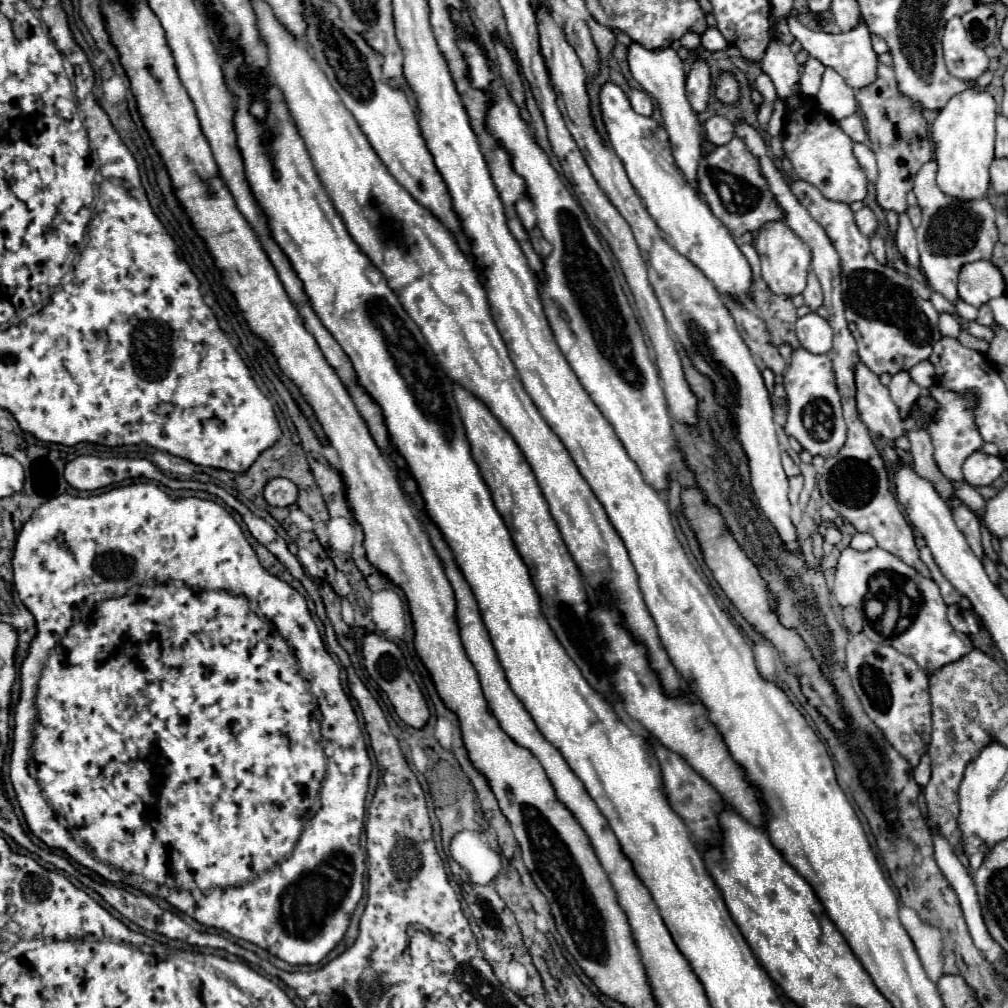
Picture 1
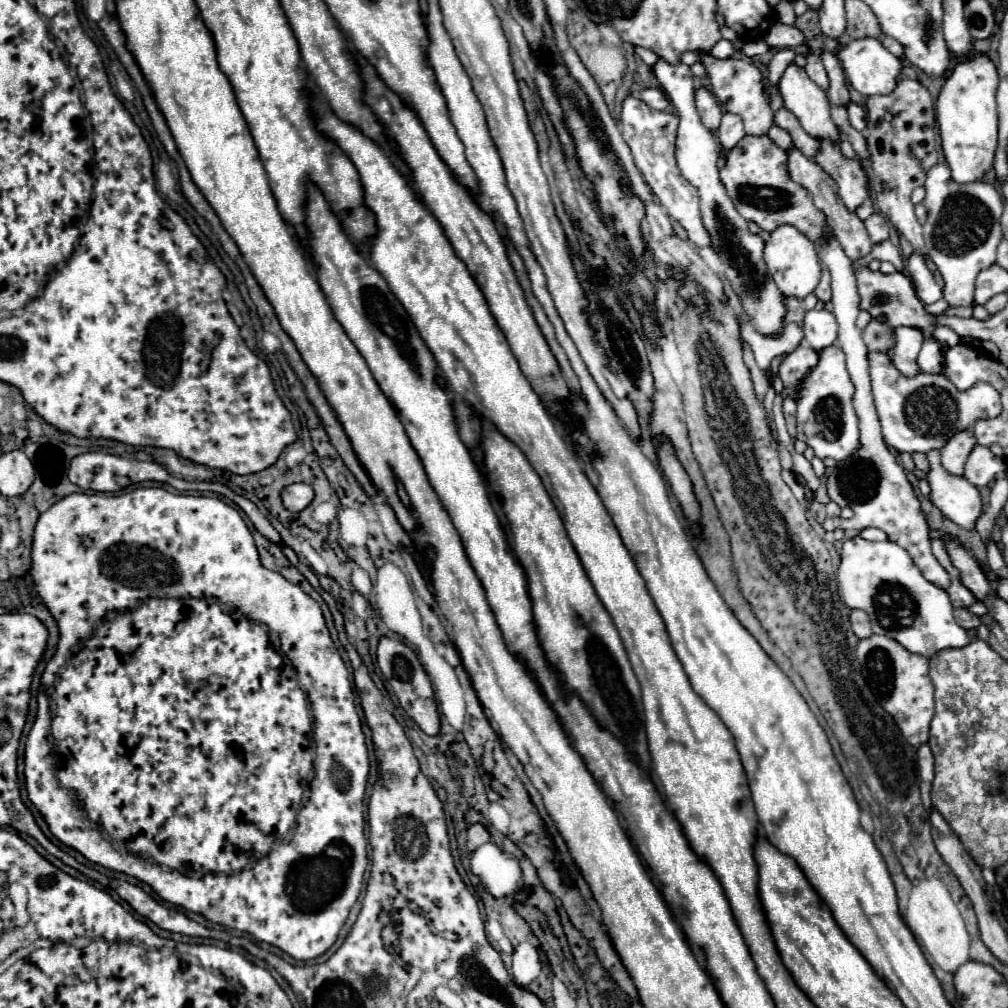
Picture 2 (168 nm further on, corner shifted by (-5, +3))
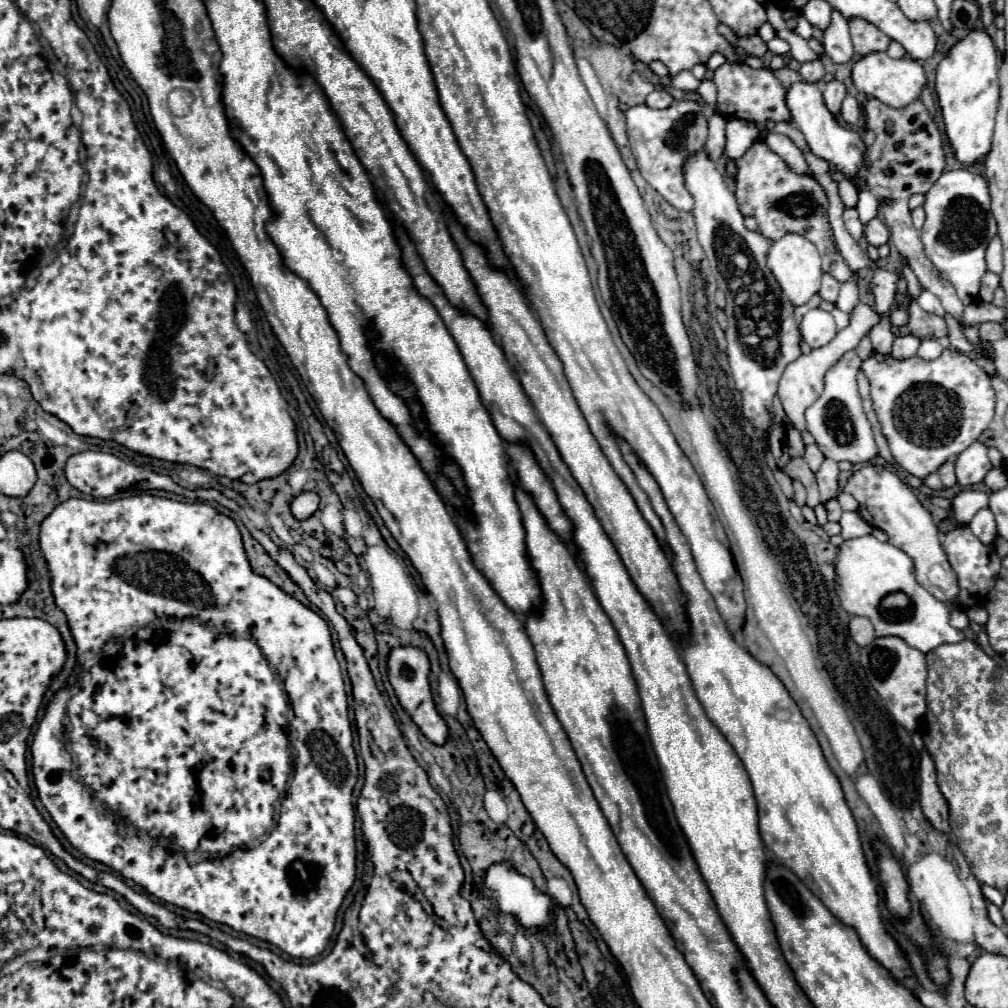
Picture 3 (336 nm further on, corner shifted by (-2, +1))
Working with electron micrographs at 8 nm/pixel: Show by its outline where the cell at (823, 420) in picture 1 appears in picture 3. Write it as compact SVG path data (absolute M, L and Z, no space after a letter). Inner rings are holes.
M847 351L825 375L825 391L821 397L805 411L807 431L813 435L817 447L827 459L849 461L853 465L863 465L877 455L871 425L863 413L861 397L857 391L855 375L861 367L861 359L855 351Z

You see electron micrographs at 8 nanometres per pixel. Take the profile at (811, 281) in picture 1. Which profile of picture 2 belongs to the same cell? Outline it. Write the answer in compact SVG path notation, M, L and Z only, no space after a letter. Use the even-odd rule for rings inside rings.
M824 269L822 271L822 279L820 279L820 283L818 283L818 287L816 287L816 291L814 291L814 295L820 299L820 301L830 301L830 297L832 297L832 291L830 291L830 273L828 273L828 269Z

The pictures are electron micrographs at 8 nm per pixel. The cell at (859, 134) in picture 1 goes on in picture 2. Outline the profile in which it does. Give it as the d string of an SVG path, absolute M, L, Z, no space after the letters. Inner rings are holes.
M850 103L848 105L848 115L850 115L850 123L852 123L854 129L858 129L858 131L866 129L866 111L864 111L864 107L860 107L856 103Z

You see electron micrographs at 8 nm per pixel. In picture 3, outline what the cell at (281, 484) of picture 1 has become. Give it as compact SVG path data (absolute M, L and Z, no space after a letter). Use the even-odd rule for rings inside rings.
M303 491L291 501L291 513L299 521L311 517L317 511L317 507L319 507L319 495L311 491Z

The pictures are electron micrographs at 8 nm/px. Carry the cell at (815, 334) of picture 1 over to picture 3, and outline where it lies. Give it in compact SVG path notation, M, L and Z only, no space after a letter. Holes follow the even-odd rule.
M823 309L807 311L801 321L801 335L813 349L827 345L837 335L837 325L833 321L833 315Z

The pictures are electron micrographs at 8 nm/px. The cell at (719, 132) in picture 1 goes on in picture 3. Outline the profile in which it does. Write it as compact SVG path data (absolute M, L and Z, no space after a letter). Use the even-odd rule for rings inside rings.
M729 119L727 121L727 143L725 143L725 155L729 159L739 159L753 141L763 139L765 131L757 129L753 123L747 123L743 119Z

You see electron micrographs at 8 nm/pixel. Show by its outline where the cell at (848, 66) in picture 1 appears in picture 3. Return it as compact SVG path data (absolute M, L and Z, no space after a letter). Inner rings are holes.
M877 51L877 53L869 53L857 61L853 61L851 65L851 77L853 77L853 85L857 87L859 93L865 93L867 97L875 97L879 101L883 101L889 107L905 107L909 105L913 99L919 97L921 87L927 83L925 79L925 71L923 67L909 59L909 57L901 57L901 59L891 59L887 53Z

